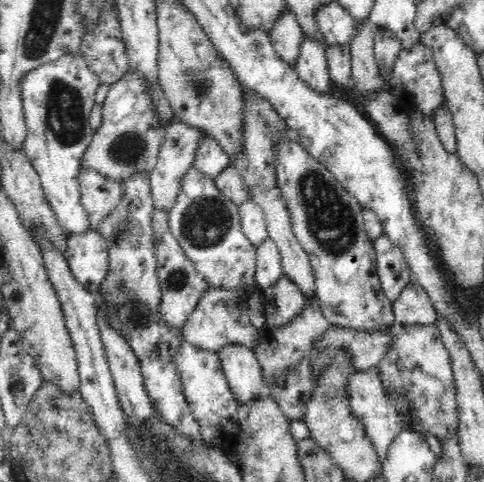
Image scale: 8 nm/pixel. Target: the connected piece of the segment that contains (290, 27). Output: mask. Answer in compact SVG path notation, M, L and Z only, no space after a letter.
M289 7L282 11L272 27L269 34L273 47L276 49L281 59L286 60L295 68L296 59L300 54L301 42L304 38L304 31L298 23L298 19L294 18L294 13Z

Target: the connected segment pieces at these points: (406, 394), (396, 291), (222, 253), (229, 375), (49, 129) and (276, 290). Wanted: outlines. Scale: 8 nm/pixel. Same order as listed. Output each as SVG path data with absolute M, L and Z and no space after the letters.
M394 321L389 328L390 344L386 357L378 364L378 373L386 395L398 411L402 427L416 433L429 432L438 440L456 433L459 425L456 387L450 354L435 324L408 325Z
M385 233L373 240L376 253L376 266L379 281L388 300L394 302L410 280L408 268L402 249L394 244Z
M192 166L182 180L180 196L173 207L169 212L169 230L178 239L197 271L205 276L210 285L232 289L243 296L248 294L248 289L257 286L255 281L257 247L241 230L239 206L223 196L214 180L206 178L195 166Z
M227 344L217 351L222 370L238 404L270 394L270 387L264 382L262 367L252 349L242 344Z
M80 54L62 55L57 61L47 62L26 72L26 76L20 80L27 125L22 148L39 174L46 201L67 237L93 229L81 203L78 176L82 156L94 140L94 129L89 122L100 86L98 76L90 71Z
M283 274L278 280L265 289L260 289L265 298L265 314L270 327L283 327L303 309L307 298L298 285Z

